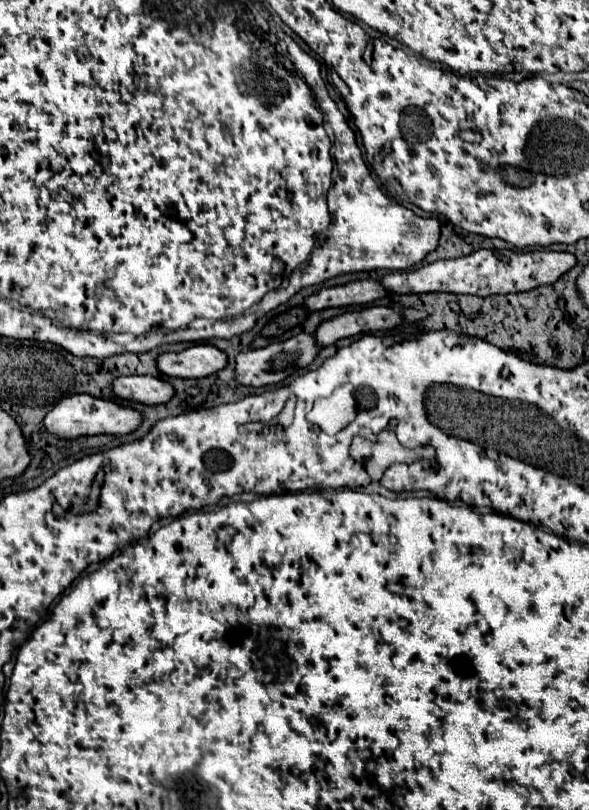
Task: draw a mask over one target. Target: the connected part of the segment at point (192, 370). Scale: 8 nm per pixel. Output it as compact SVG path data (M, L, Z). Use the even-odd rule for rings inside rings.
M193 345L179 353L163 353L157 357L157 367L167 377L199 379L217 373L227 365L227 355L213 345Z

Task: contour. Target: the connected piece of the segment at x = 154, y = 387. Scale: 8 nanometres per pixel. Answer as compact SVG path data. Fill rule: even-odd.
M129 375L129 377L119 377L113 381L113 393L119 399L137 401L145 405L157 405L171 399L173 387L155 377Z

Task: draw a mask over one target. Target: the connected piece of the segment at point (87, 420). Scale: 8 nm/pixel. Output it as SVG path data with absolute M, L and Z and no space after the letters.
M73 395L61 399L43 419L43 429L59 439L75 439L81 435L99 435L99 433L109 433L109 435L125 435L131 433L133 429L139 427L141 423L141 413L129 407L121 407L113 401L97 399L91 395Z

